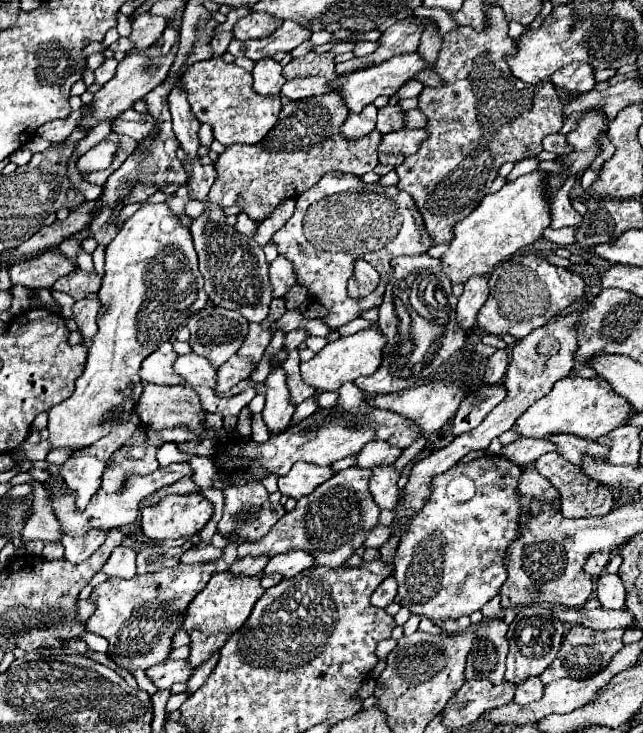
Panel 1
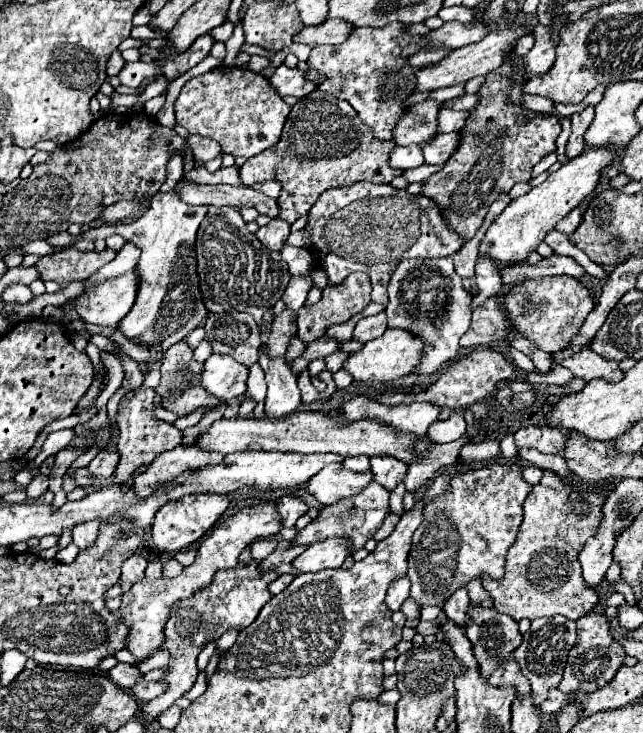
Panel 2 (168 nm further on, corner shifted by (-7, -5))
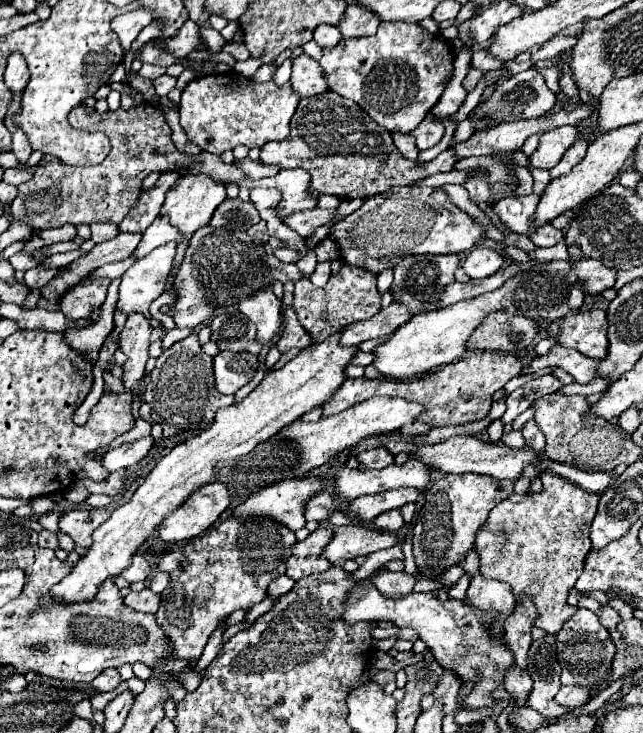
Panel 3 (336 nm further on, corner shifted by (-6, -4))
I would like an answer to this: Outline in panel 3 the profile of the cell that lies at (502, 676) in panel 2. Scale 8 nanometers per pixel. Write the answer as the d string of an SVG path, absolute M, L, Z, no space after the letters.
M523 598L515 606L513 614L505 620L505 626L503 626L505 628L505 642L507 642L509 650L515 652L519 668L527 666L527 652L529 652L529 646L533 642L531 630L533 630L537 616L539 614L537 614L537 608L533 606L533 600Z

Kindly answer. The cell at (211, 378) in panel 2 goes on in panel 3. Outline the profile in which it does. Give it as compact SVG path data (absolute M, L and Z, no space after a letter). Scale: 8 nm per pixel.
M219 352L215 356L215 388L221 394L235 394L257 372L259 360L249 352Z

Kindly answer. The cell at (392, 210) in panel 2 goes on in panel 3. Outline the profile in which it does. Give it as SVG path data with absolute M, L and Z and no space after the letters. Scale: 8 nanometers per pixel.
M403 186L401 190L389 190L387 196L371 196L363 208L333 226L333 240L341 248L341 260L375 274L395 268L399 256L459 254L471 250L483 238L485 228L457 208L443 188L427 186Z

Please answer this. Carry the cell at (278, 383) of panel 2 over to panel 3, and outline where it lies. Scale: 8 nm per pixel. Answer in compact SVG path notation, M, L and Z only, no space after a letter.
M257 290L257 294L251 294L249 298L241 300L237 304L239 312L245 314L255 326L257 326L257 340L261 344L267 344L279 330L279 298L273 294L273 290Z

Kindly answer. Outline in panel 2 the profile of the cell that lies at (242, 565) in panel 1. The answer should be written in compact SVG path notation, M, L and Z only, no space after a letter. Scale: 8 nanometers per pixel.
M280 541L278 547L274 549L274 553L270 553L262 563L260 563L260 571L274 571L276 575L282 573L298 573L292 567L292 559L298 557L304 551L304 547L292 547L288 541Z

